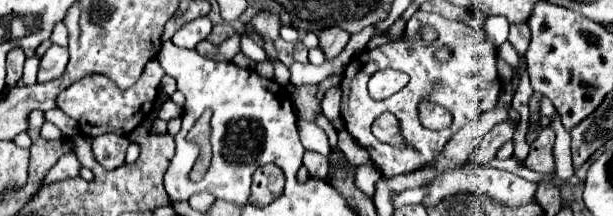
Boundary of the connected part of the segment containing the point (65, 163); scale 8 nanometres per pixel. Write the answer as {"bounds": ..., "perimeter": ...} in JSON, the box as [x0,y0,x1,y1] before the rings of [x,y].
{"bounds":[41,154,79,186],"perimeter":[[[67,154],[67,156],[61,156],[59,162],[47,172],[47,176],[41,180],[41,186],[47,186],[47,184],[53,184],[55,180],[61,180],[61,178],[75,178],[79,174],[79,160],[75,154]]]}

